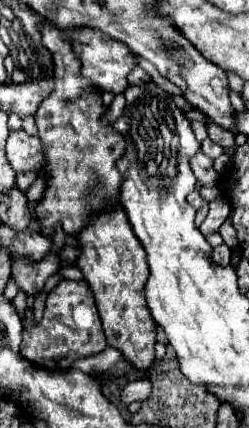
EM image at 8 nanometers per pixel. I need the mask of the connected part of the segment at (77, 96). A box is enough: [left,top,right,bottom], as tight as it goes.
[35,20,125,236]

